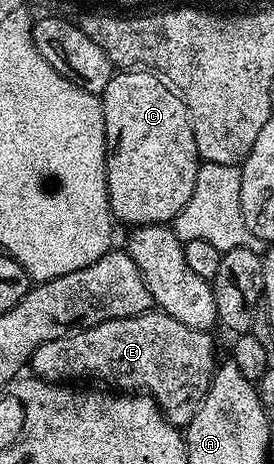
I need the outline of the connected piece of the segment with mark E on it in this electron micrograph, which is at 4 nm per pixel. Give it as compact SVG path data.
M151 311L141 313L138 317L125 317L124 319L112 319L100 323L96 327L88 327L82 329L79 333L70 333L66 337L60 339L52 339L48 343L44 343L39 347L34 354L31 355L28 362L29 368L32 370L33 376L40 377L44 381L52 381L55 383L78 383L81 377L87 377L87 382L98 383L94 381L103 381L103 386L109 387L114 391L145 391L149 396L153 397L155 403L160 407L160 411L169 419L173 425L185 427L190 424L191 419L196 415L196 411L200 407L200 403L204 399L204 395L208 391L208 387L214 378L216 368L216 360L214 361L214 341L211 334L204 330L193 330L192 327L186 327L184 323L170 317L168 314L161 311Z

